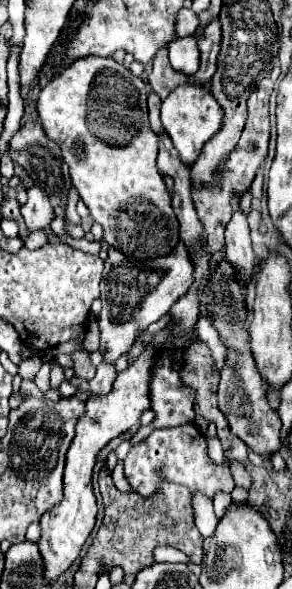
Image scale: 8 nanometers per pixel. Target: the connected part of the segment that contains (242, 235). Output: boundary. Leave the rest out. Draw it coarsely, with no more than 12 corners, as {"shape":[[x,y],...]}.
{"shape":[[232,195],[232,219],[226,225],[226,259],[250,283],[254,253],[250,227]]}

